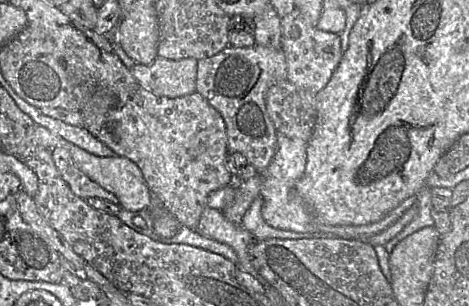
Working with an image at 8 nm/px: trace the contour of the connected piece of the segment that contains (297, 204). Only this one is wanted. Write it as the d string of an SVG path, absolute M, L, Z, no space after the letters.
M278 133L276 152L268 167L262 172L259 172L262 180L259 196L263 200L261 213L265 222L271 227L298 233L327 235L329 238L366 238L387 229L417 201L418 193L404 200L381 220L367 225L333 226L324 223L296 190L296 183L303 176L306 167L306 145L307 144L301 139L292 139Z

